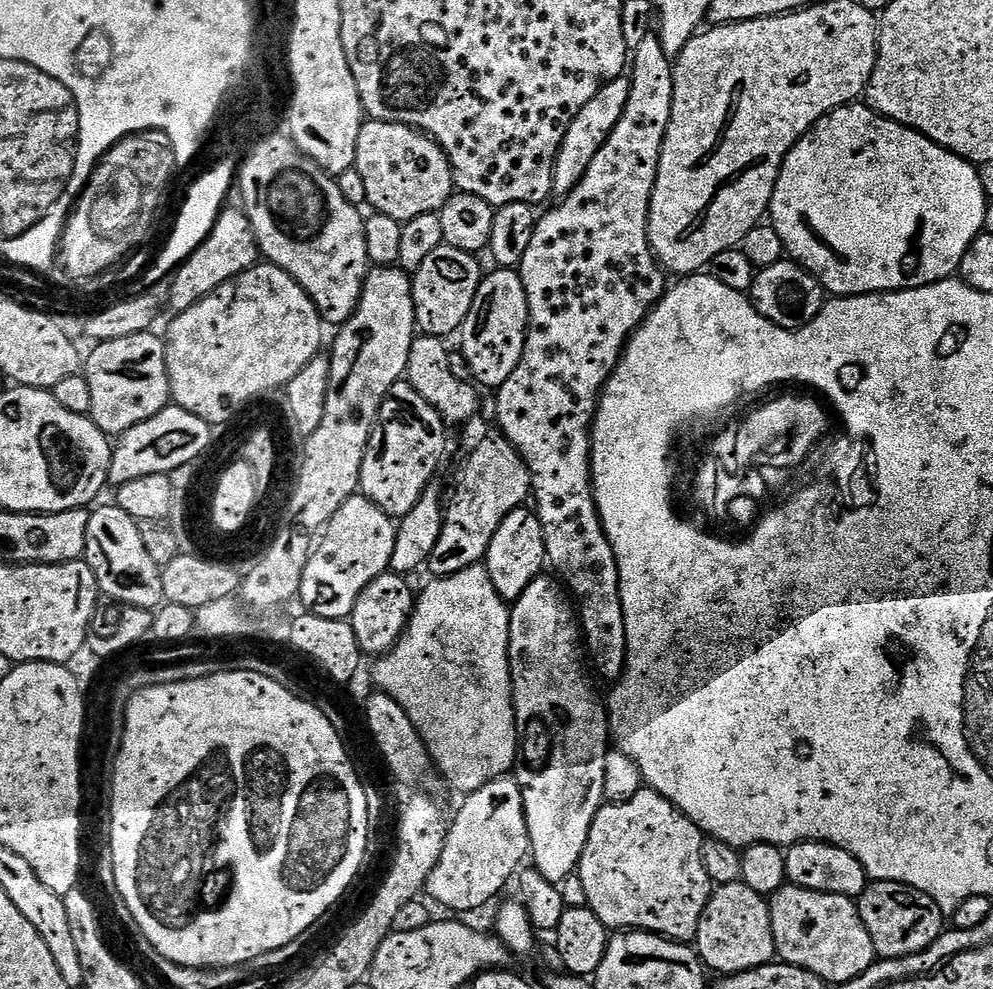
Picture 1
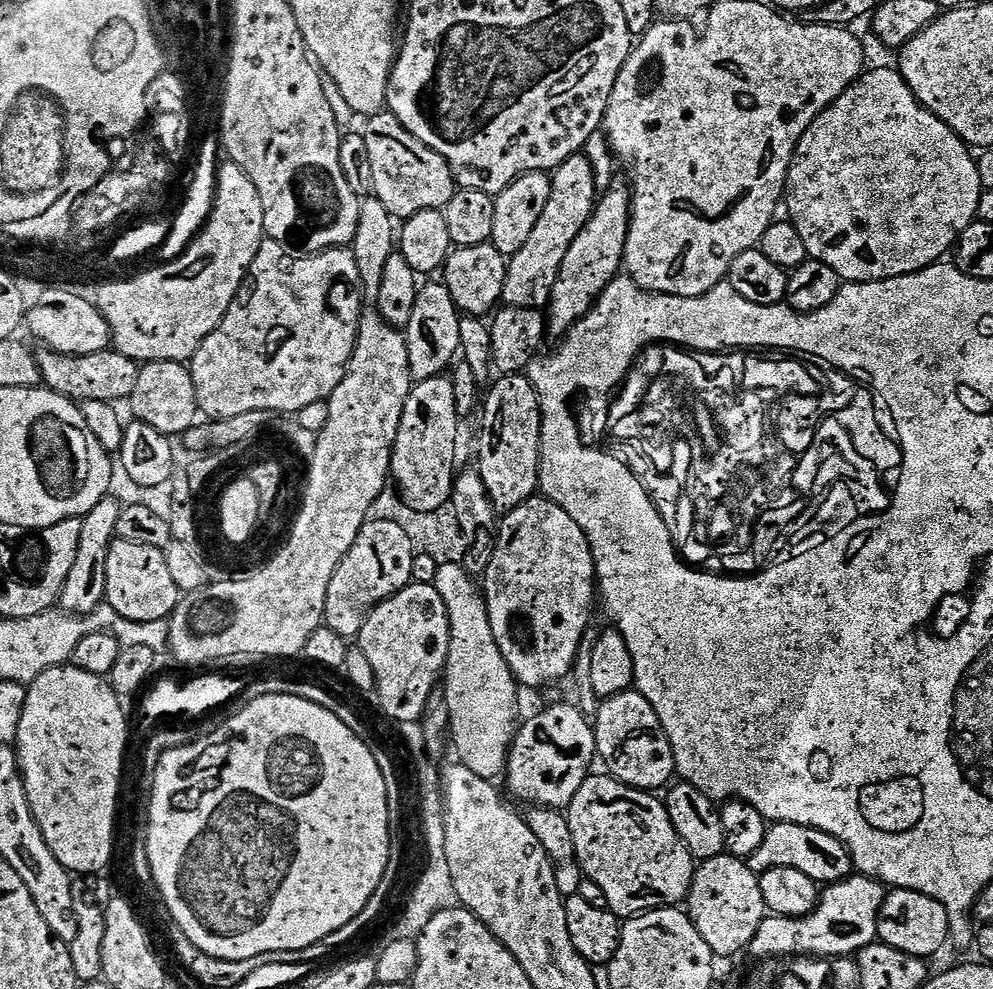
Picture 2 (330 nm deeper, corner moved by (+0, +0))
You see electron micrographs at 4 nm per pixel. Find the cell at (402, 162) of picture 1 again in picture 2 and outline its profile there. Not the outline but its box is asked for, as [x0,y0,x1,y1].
[362,114,458,218]

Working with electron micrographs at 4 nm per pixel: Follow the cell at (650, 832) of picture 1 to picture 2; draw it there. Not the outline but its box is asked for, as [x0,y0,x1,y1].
[566,774,694,918]

